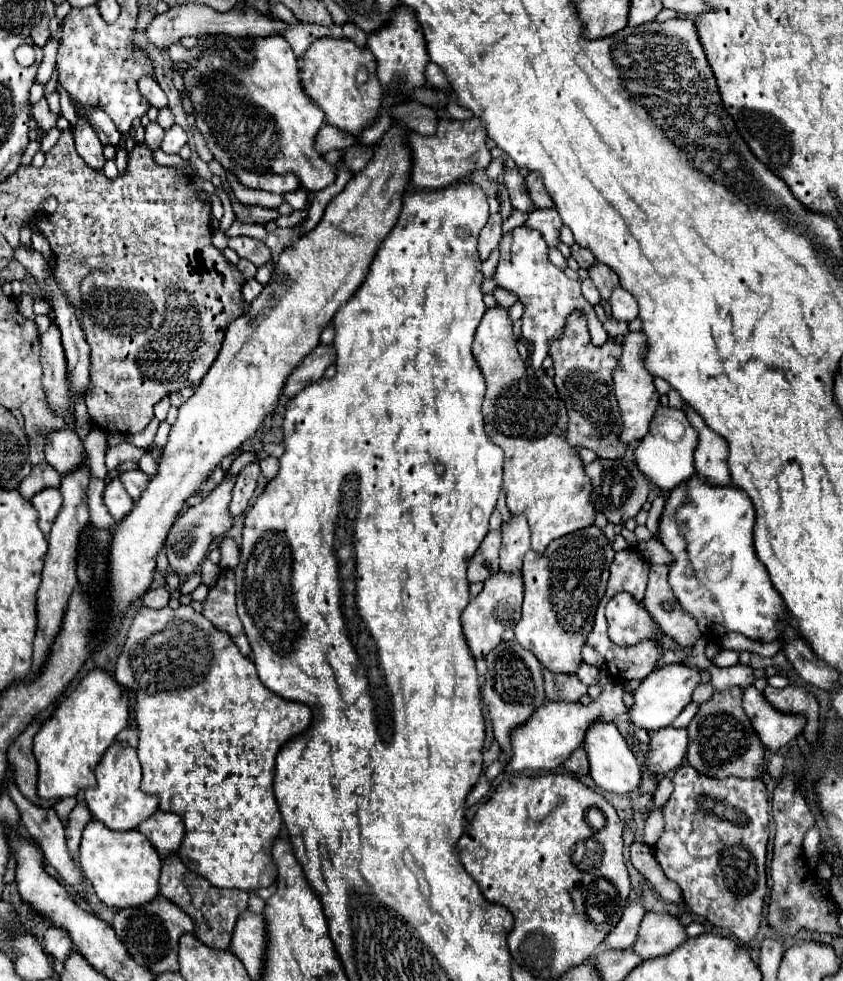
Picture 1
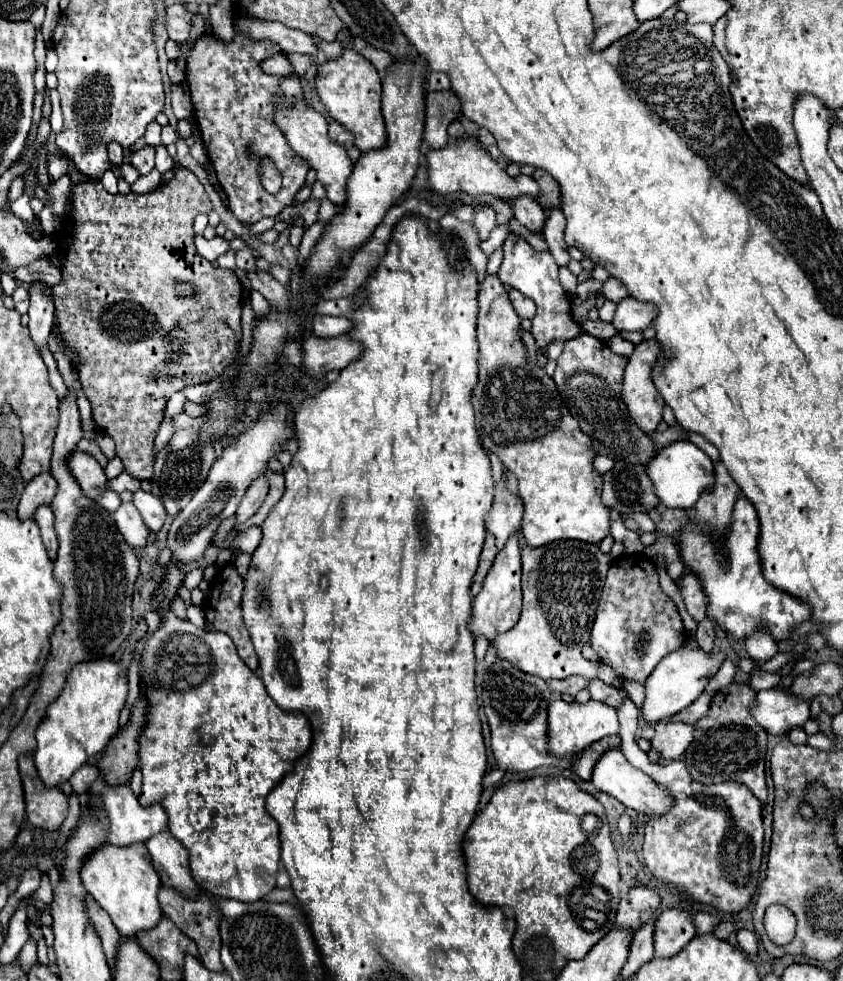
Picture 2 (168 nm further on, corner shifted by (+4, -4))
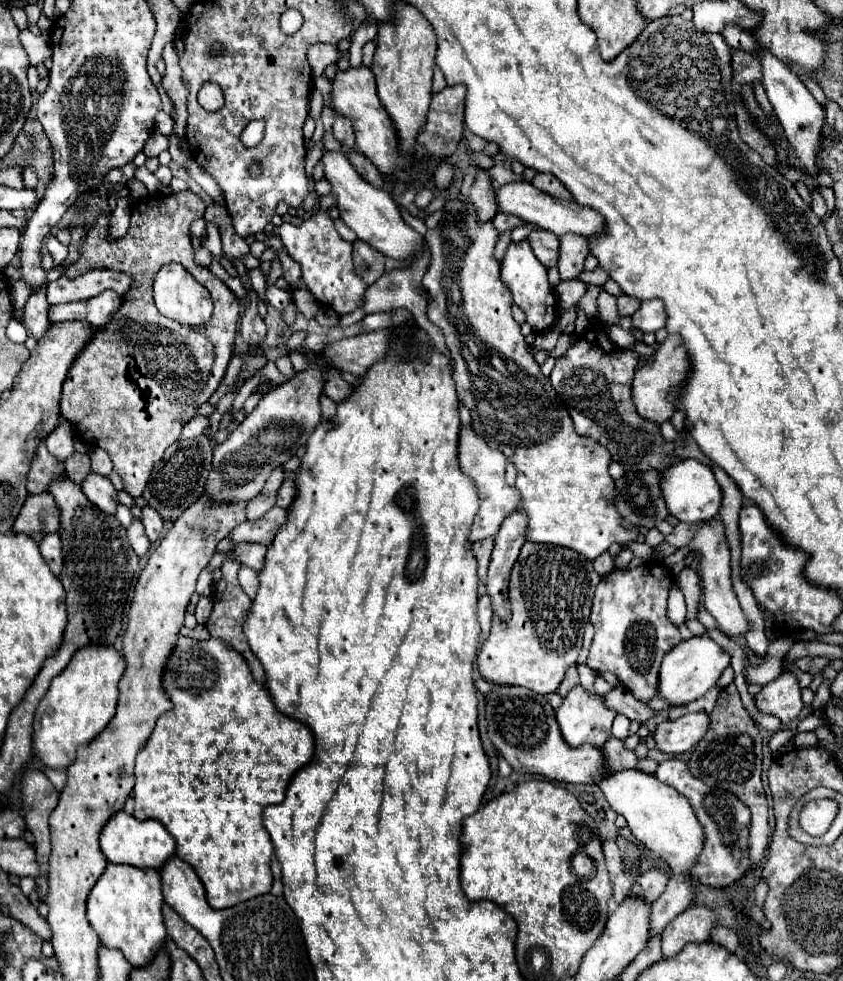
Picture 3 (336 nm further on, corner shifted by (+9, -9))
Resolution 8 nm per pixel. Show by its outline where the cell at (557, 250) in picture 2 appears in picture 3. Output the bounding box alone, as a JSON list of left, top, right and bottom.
[559,235,589,281]

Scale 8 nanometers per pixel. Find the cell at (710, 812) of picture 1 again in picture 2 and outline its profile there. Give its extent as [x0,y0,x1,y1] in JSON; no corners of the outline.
[618,696,762,914]

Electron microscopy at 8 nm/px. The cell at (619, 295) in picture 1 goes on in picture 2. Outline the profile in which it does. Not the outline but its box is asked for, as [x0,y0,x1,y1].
[612,298,654,330]

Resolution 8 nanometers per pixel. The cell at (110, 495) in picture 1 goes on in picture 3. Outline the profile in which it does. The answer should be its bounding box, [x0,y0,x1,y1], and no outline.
[127,519,151,557]

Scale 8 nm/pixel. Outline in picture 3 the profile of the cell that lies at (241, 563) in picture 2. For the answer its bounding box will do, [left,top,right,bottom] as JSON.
[239,565,259,599]

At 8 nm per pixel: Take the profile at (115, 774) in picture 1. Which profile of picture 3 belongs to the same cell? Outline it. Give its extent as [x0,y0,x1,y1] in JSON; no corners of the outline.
[101,811,175,871]

